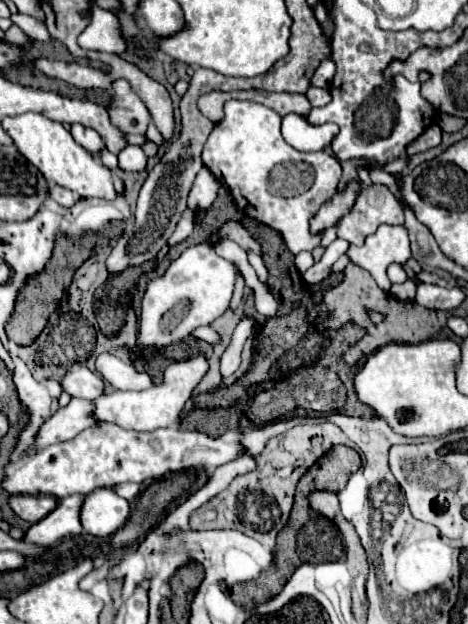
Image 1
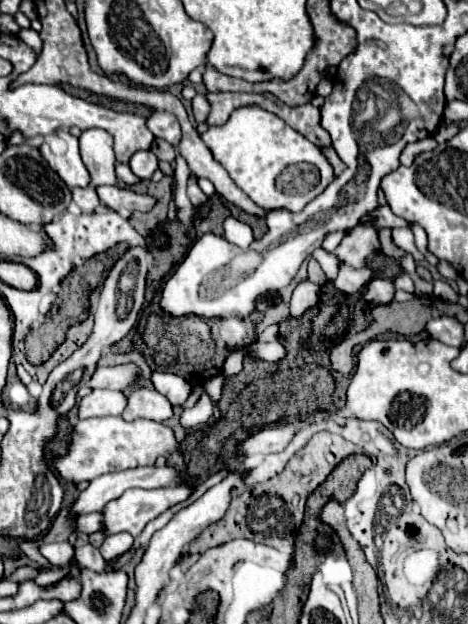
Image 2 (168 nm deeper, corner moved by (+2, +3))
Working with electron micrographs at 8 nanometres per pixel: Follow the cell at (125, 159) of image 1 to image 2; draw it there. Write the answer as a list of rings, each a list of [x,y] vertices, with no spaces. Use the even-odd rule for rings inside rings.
[[[139,151],[131,159],[131,169],[141,179],[151,179],[151,175],[157,171],[157,157],[151,151]]]

